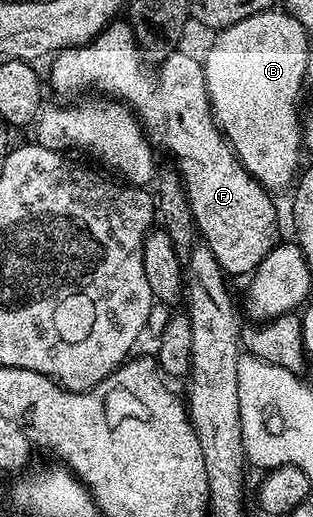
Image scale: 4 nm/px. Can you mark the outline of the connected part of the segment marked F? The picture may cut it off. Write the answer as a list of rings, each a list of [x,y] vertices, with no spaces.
[[[118,19],[113,24],[108,25],[94,41],[89,41],[86,45],[76,45],[73,49],[62,49],[60,53],[52,58],[53,66],[49,69],[49,77],[47,73],[47,81],[53,84],[53,89],[61,97],[69,97],[65,99],[73,99],[78,95],[85,95],[88,89],[98,89],[98,94],[108,95],[113,99],[120,99],[124,104],[128,105],[134,113],[137,114],[142,126],[147,130],[147,136],[158,150],[166,149],[167,152],[173,153],[172,160],[175,162],[178,171],[181,173],[182,183],[185,187],[185,193],[189,199],[190,209],[193,212],[194,223],[200,238],[203,240],[204,246],[210,248],[214,253],[214,257],[222,266],[226,274],[245,273],[244,275],[252,274],[259,263],[263,263],[263,259],[269,252],[279,243],[279,236],[277,237],[277,209],[273,206],[270,190],[265,186],[260,185],[247,170],[245,165],[237,154],[233,152],[233,146],[225,139],[225,134],[217,126],[217,120],[213,117],[213,105],[209,102],[209,93],[205,90],[205,67],[204,64],[195,59],[191,59],[188,55],[183,55],[178,51],[174,51],[167,55],[156,67],[145,60],[144,54],[141,52],[135,37],[133,36],[133,29],[129,23]]]

